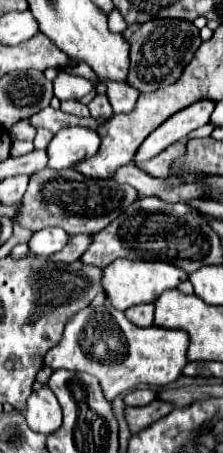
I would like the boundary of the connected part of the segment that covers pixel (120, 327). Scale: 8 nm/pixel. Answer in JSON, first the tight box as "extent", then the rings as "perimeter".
{"extent":[45,302,189,400],"perimeter":[[[109,302],[97,308],[83,308],[65,324],[61,342],[47,350],[45,364],[53,370],[63,366],[79,366],[81,372],[99,378],[107,400],[113,400],[121,392],[133,390],[139,384],[165,386],[179,378],[187,364],[189,336],[183,330],[167,328],[141,328],[125,318],[121,310],[113,310]]]}

